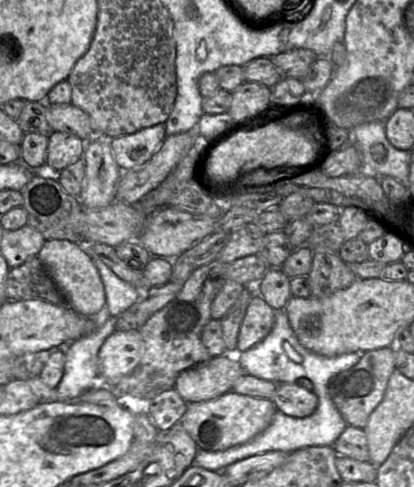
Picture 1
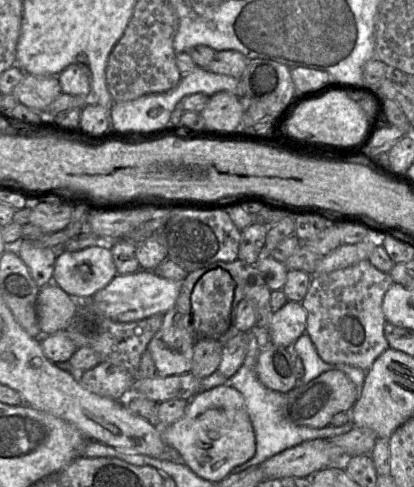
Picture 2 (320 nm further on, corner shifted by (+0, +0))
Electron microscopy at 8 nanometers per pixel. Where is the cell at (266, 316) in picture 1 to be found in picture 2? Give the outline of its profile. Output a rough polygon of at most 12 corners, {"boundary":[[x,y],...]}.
{"boundary":[[287,301],[272,315],[273,345],[288,347],[306,330],[301,302]]}

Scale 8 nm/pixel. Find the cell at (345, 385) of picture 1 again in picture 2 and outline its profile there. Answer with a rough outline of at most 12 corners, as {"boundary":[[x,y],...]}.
{"boundary":[[333,369],[287,395],[286,416],[311,428],[350,412],[360,393]]}

